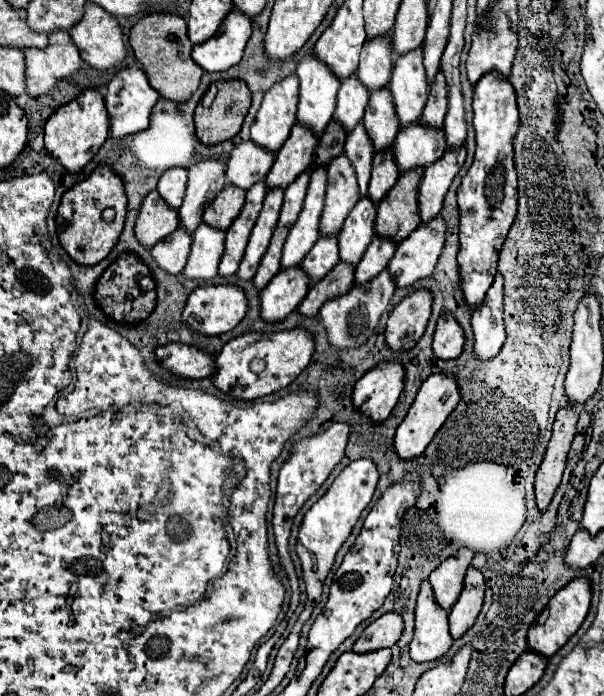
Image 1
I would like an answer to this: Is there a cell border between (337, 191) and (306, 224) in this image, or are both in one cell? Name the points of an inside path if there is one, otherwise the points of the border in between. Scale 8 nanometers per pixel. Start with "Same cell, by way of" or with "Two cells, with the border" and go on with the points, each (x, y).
Two cells, with the border (321, 235), (320, 218), (322, 217), (322, 212), (324, 211), (326, 188), (328, 185), (327, 166)

